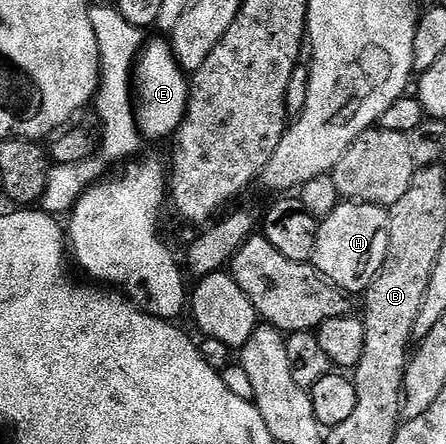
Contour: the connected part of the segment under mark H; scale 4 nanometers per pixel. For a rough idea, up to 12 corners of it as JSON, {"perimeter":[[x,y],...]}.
{"perimeter":[[341,203],[316,231],[316,270],[349,295],[388,246],[379,205]]}

